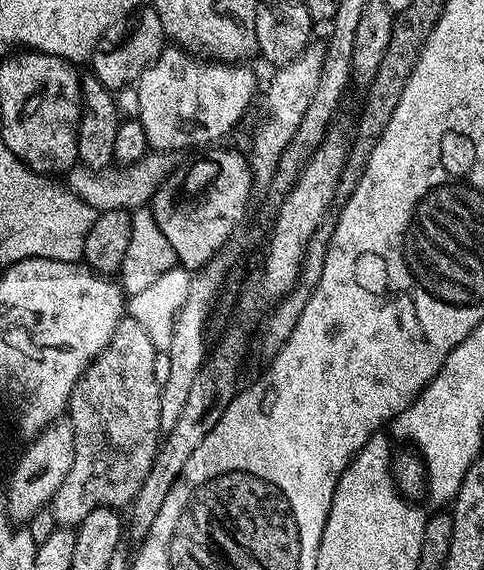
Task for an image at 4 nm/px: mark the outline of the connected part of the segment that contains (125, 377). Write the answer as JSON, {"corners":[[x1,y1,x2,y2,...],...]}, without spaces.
{"corners":[[125,317,118,321,114,337,102,349,99,357,84,370,77,381,72,396,68,398,66,418,74,429,74,465,66,473,66,481,58,485,58,493,52,498,50,510,54,513,57,524,73,529,80,526,82,517,99,507,124,509,132,498,142,489,146,473,156,456,156,448,162,440,160,429,160,384,158,371,156,375,156,351,149,334,138,321]]}

